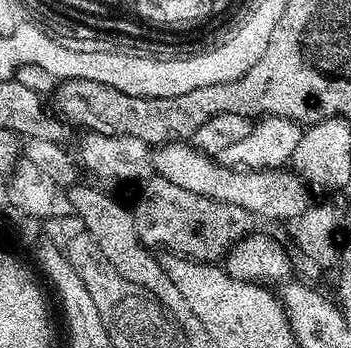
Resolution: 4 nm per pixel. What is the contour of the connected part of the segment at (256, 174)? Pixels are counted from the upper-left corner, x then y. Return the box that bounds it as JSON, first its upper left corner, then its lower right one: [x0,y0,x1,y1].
[151,142,310,222]

